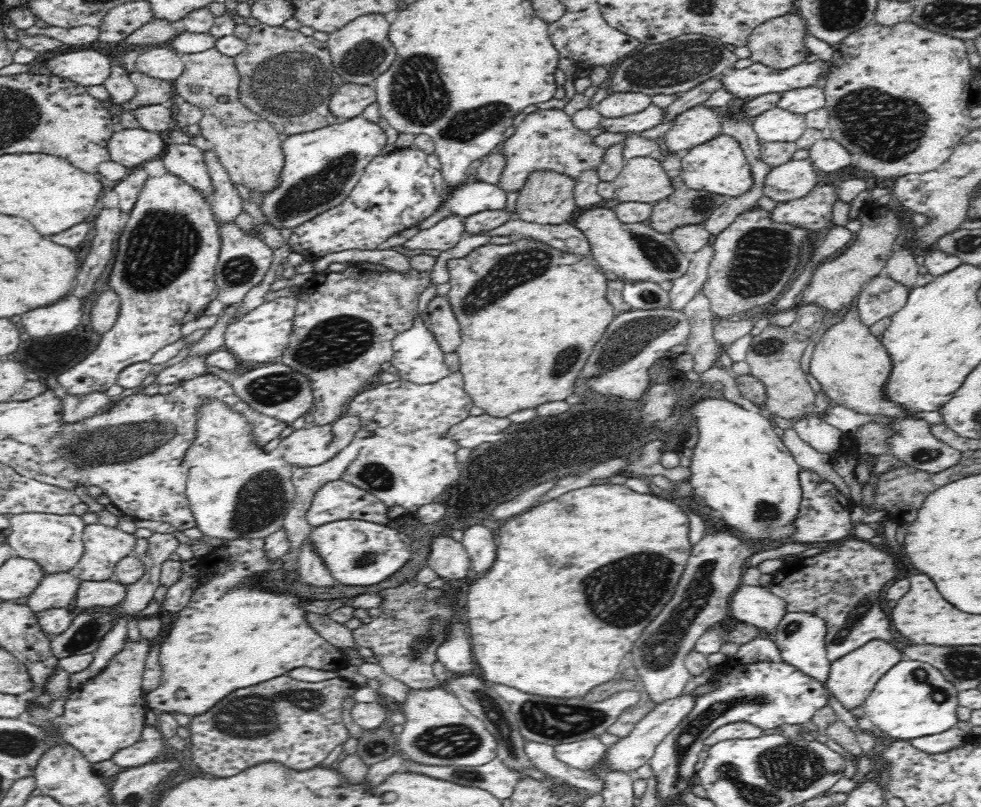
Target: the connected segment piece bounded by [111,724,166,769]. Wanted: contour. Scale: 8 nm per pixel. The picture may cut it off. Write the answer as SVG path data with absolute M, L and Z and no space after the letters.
M146 724L142 729L140 738L139 741L126 748L121 748L112 755L112 762L123 769L130 769L156 761L156 758L162 754L166 742L159 726Z

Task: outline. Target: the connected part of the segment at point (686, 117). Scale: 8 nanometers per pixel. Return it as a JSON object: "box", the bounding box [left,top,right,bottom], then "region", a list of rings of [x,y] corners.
{"box":[663,105,722,150],"region":[[[698,105],[689,108],[673,120],[673,124],[663,134],[666,146],[672,150],[688,150],[708,142],[722,133],[722,114],[719,110]]]}

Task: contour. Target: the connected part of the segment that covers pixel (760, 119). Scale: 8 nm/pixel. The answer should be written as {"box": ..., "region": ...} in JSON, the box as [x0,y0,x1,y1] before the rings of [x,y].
{"box":[750,106,809,143],"region":[[[780,106],[769,108],[750,119],[754,132],[765,143],[787,143],[798,140],[809,126],[803,114],[790,112]]]}

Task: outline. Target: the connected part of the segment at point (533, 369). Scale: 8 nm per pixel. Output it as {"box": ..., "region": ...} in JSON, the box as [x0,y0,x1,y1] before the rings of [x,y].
{"box":[447,237,617,418],"region":[[[515,237],[508,244],[492,245],[486,244],[473,251],[467,256],[452,259],[448,263],[450,291],[447,293],[448,301],[452,303],[452,309],[460,321],[461,343],[458,345],[457,353],[460,355],[460,372],[463,376],[464,390],[472,398],[476,407],[484,408],[486,414],[494,418],[506,418],[508,414],[524,408],[536,408],[542,404],[554,401],[566,401],[568,394],[572,394],[572,382],[586,364],[588,356],[592,354],[592,348],[598,344],[598,340],[604,336],[608,324],[612,322],[617,312],[612,304],[608,304],[608,278],[606,272],[599,268],[590,256],[564,252],[550,244],[534,238]]]}

